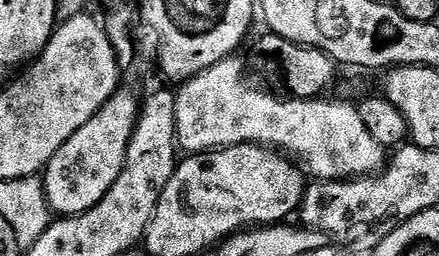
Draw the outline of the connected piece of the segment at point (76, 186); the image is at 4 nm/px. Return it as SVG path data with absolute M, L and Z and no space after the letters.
M118 89L116 93L83 125L83 129L73 131L67 141L51 157L51 161L43 172L43 182L45 185L45 196L49 202L50 212L61 217L87 213L115 185L115 177L125 164L127 157L127 145L131 141L131 133L137 124L137 113L139 110L138 96L133 96L125 89Z

